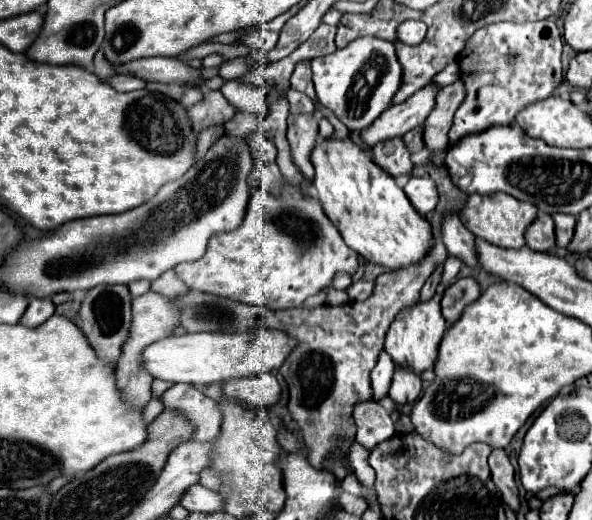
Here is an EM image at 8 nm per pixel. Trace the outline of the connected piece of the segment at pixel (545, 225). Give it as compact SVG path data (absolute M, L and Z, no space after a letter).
M540 213L540 217L532 223L532 229L526 233L526 245L534 251L550 251L556 247L554 221L550 215Z

